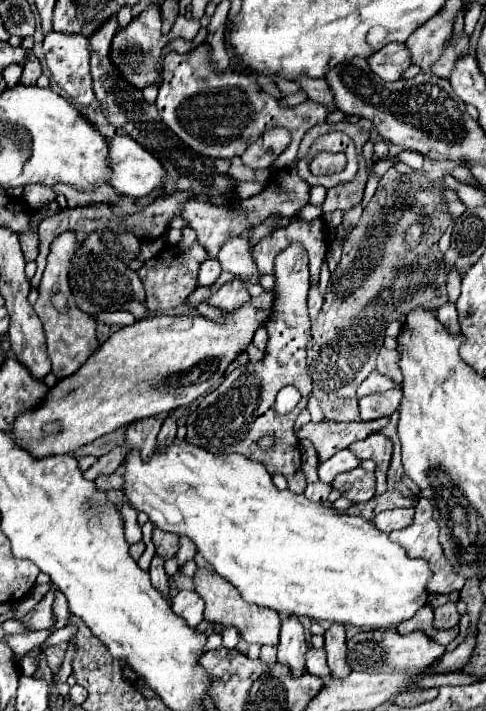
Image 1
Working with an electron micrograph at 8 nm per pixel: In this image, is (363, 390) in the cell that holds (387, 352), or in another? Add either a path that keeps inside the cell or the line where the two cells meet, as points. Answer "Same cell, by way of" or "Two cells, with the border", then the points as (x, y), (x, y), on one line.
Two cells, with the border (375, 371), (377, 373), (383, 374), (384, 376), (387, 376), (388, 378), (390, 378), (390, 380), (393, 380), (396, 384), (400, 385)

